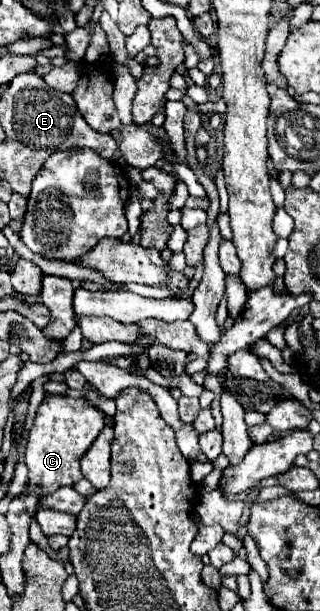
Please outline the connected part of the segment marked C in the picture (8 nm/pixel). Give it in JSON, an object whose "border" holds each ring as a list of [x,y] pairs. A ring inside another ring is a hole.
{"border":[[[48,395],[40,403],[34,425],[28,435],[24,461],[28,465],[28,483],[30,491],[36,491],[36,485],[40,485],[40,495],[48,495],[56,491],[62,485],[76,485],[82,479],[80,471],[80,459],[92,445],[92,441],[98,437],[98,433],[104,429],[104,413],[86,403],[86,399],[68,397],[68,395]]]}

